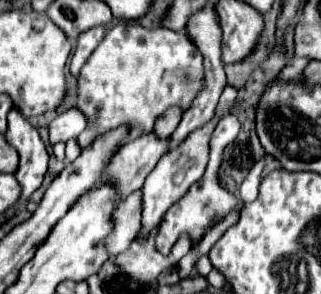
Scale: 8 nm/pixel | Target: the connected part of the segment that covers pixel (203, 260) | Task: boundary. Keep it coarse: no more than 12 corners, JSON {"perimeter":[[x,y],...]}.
{"perimeter":[[208,254],[194,265],[190,276],[206,276],[213,266]]}

